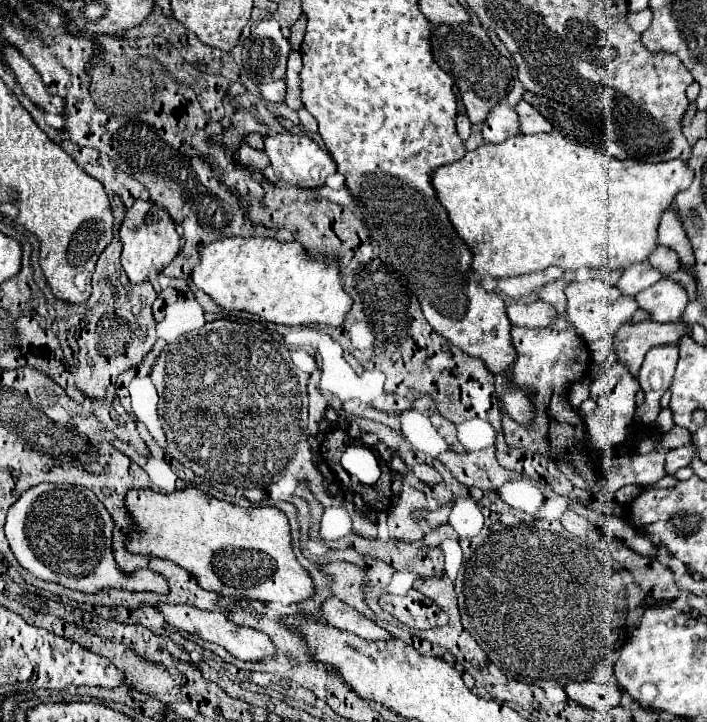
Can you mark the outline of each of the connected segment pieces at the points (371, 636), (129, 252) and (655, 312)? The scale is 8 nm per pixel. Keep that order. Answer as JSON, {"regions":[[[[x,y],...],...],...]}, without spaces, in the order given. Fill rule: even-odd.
{"regions":[[[[338,598],[326,600],[318,618],[326,620],[334,628],[340,628],[342,632],[352,632],[364,640],[390,640],[390,638],[394,638],[388,630],[380,628],[376,622],[368,620],[364,614],[356,612],[352,606],[344,604]]],[[[136,200],[136,204],[126,212],[126,218],[120,226],[122,240],[122,268],[128,274],[132,284],[140,284],[150,280],[152,274],[162,272],[180,252],[180,236],[176,232],[176,224],[166,210],[156,206],[154,202]]],[[[662,278],[656,284],[652,284],[652,288],[638,292],[634,298],[640,308],[652,314],[652,320],[684,324],[684,320],[680,318],[688,304],[688,296],[686,288],[680,282],[672,278]]]]}

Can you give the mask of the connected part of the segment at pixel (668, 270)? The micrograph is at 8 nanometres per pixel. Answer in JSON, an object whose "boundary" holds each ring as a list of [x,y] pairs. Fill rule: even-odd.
{"boundary":[[[658,246],[656,254],[650,256],[650,264],[654,268],[660,268],[660,272],[664,274],[674,274],[680,270],[680,258],[672,248],[666,246]]]}

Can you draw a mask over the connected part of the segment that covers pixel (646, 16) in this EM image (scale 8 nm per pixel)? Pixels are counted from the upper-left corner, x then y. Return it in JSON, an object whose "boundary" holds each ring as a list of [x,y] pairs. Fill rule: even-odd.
{"boundary":[[[646,8],[646,10],[638,12],[638,14],[630,14],[628,16],[628,24],[630,24],[630,28],[634,32],[644,32],[650,26],[650,22],[652,22],[652,10],[650,8]]]}

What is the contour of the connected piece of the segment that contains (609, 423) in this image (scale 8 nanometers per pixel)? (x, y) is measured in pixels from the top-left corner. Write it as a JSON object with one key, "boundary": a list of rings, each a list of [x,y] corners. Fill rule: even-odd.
{"boundary":[[[619,361],[605,368],[598,378],[592,380],[590,398],[598,404],[598,410],[594,412],[594,416],[588,416],[584,420],[584,424],[588,426],[588,444],[592,444],[592,448],[612,450],[612,448],[616,448],[616,444],[620,444],[622,440],[628,438],[628,428],[630,428],[630,424],[634,420],[634,412],[636,412],[634,398],[639,389],[638,380]]]}

